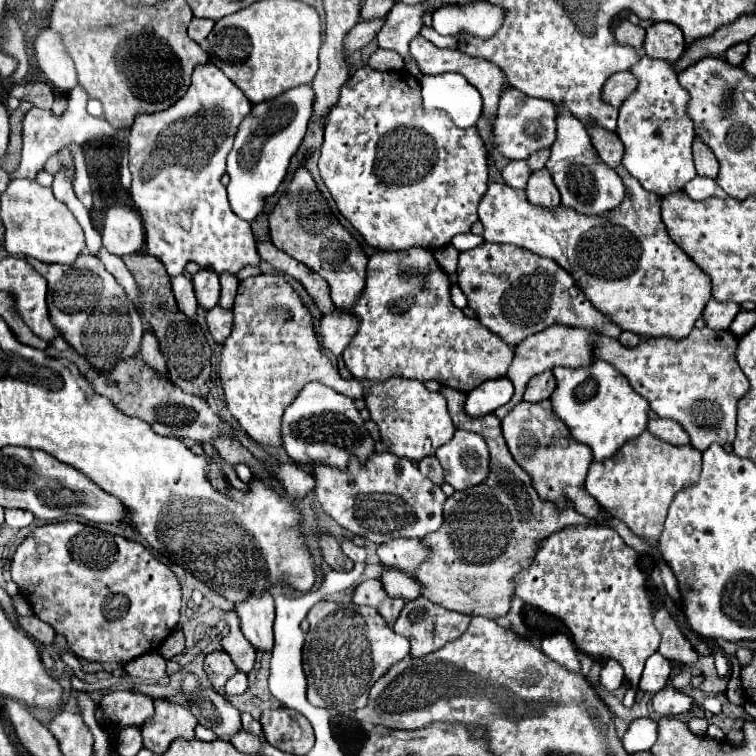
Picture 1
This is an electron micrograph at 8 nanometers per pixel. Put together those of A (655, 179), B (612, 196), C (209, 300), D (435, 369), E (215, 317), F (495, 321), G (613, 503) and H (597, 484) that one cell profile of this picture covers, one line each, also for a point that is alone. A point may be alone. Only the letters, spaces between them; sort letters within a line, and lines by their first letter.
A
B
C
D
E
F
G H

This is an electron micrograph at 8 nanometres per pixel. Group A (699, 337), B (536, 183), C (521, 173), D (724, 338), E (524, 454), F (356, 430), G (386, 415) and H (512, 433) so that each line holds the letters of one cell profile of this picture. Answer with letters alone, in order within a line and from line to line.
A D
B
C
E H
F
G

